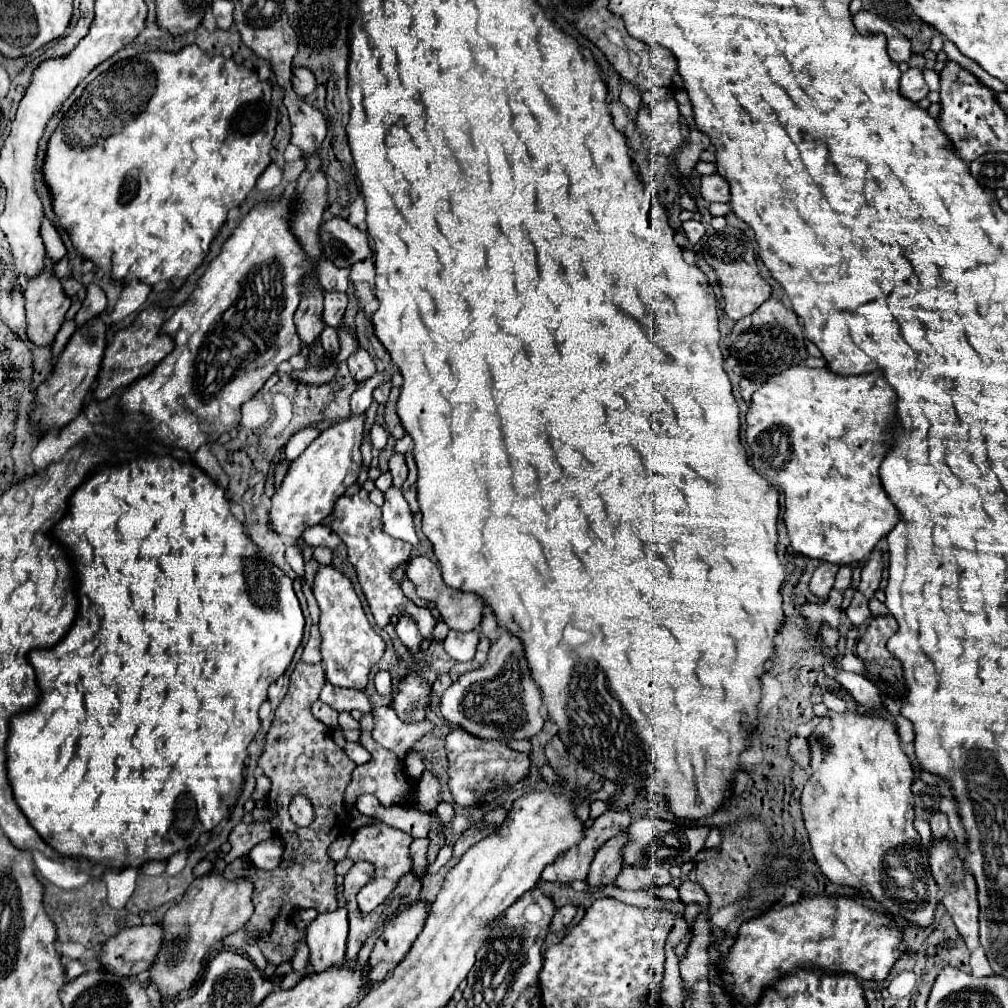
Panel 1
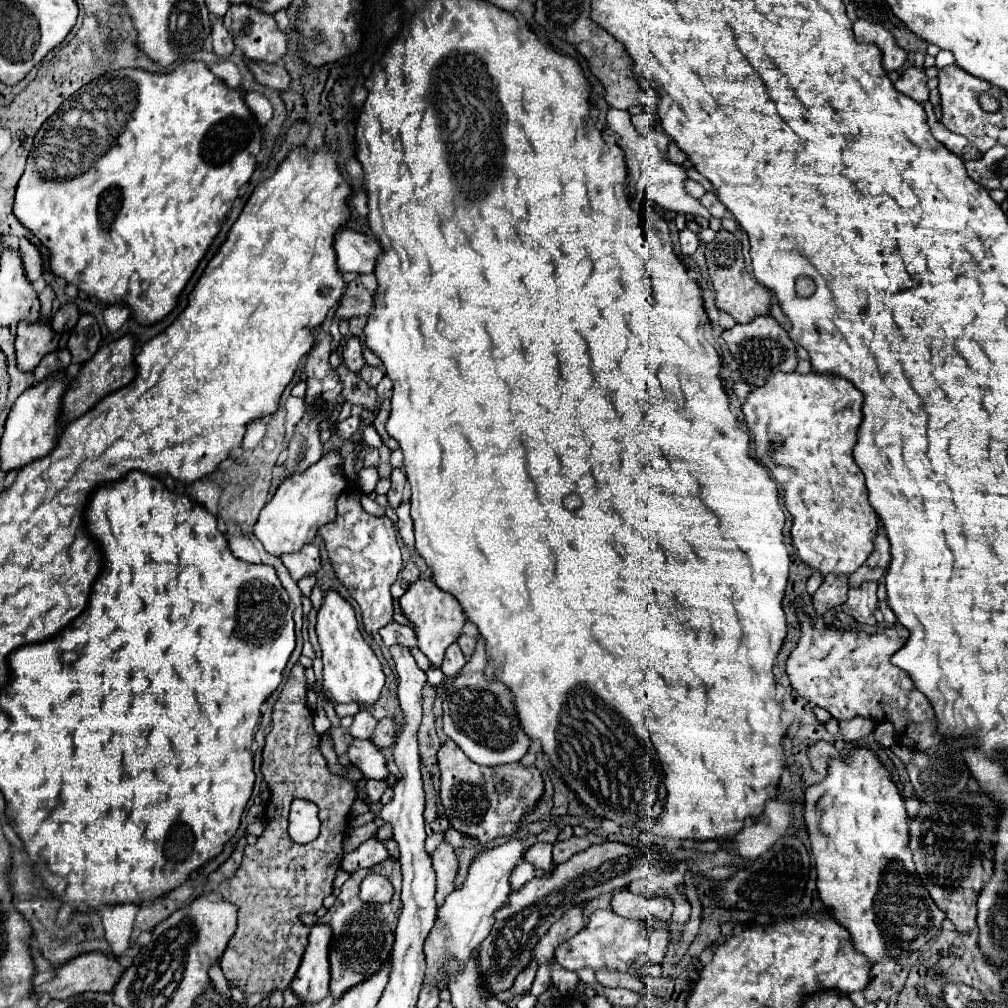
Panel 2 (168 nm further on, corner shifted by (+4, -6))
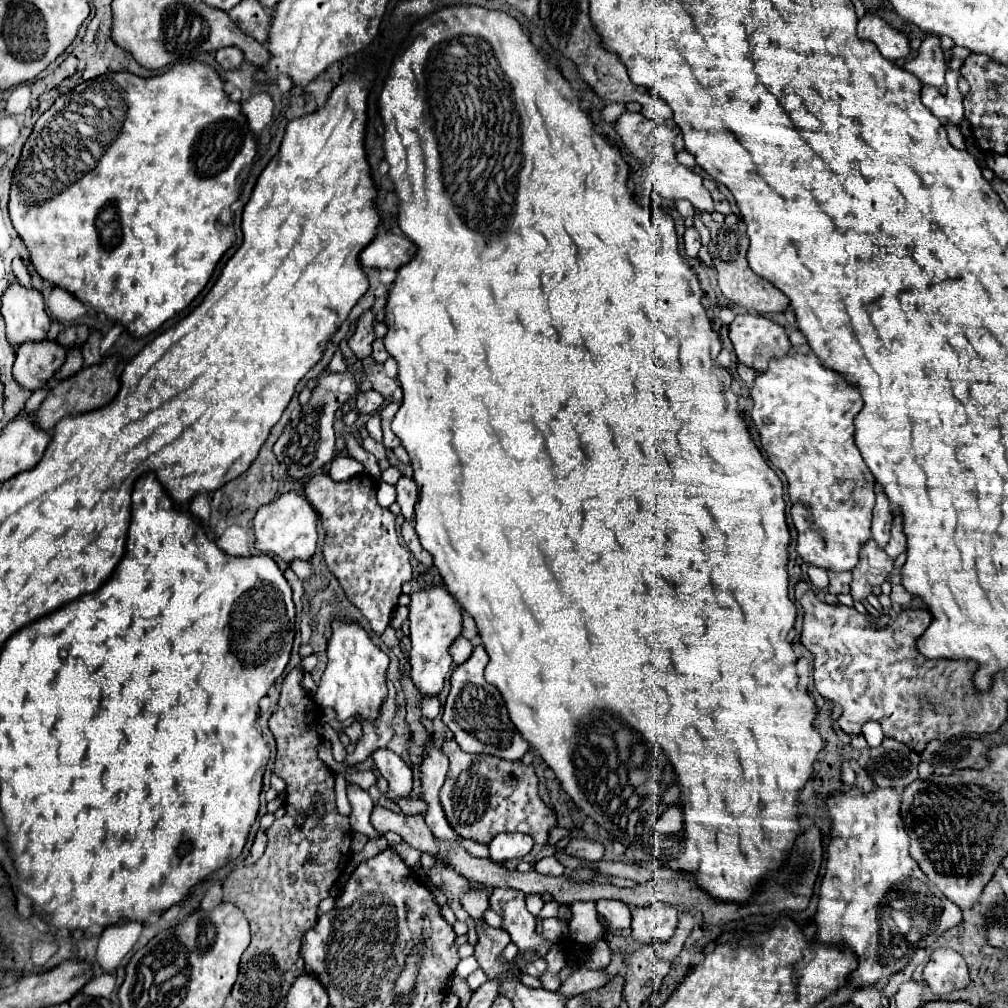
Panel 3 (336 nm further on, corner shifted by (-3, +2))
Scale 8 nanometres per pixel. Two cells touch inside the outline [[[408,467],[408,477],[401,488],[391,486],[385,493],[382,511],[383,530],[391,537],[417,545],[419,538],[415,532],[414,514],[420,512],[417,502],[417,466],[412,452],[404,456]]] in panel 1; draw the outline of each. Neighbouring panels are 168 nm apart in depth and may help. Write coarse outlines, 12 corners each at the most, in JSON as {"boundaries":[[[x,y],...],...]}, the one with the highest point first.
{"boundaries":[[[412,452],[404,456],[408,477],[402,487],[411,511],[420,512],[417,502],[417,466]],[[400,488],[385,493],[383,530],[417,545],[414,513]]]}

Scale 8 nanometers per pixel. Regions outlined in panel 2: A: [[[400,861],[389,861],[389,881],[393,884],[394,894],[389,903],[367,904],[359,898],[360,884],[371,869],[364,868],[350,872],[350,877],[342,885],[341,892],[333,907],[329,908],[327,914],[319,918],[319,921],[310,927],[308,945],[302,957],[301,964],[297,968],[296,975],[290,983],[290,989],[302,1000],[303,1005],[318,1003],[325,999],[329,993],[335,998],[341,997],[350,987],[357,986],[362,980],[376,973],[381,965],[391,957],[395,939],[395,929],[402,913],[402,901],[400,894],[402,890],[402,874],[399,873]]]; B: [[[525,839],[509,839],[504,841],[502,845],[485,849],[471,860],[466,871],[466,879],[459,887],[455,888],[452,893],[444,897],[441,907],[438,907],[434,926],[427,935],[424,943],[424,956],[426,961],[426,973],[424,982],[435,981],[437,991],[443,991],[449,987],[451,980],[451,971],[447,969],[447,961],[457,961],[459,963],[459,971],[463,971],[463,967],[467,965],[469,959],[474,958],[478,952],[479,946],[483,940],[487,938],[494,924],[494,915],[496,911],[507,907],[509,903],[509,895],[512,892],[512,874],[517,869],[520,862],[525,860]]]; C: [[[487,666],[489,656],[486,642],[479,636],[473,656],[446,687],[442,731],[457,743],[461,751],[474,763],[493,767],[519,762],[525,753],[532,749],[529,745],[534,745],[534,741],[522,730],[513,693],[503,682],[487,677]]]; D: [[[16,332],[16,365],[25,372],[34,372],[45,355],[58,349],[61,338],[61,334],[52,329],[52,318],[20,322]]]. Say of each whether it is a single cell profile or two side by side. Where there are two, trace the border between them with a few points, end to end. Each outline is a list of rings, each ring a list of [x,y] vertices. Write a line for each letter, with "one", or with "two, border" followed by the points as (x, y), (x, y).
A: two, border (318, 922), (323, 922), (332, 929), (332, 940), (329, 943), (328, 952), (330, 992)
B: one
C: one
D: one

